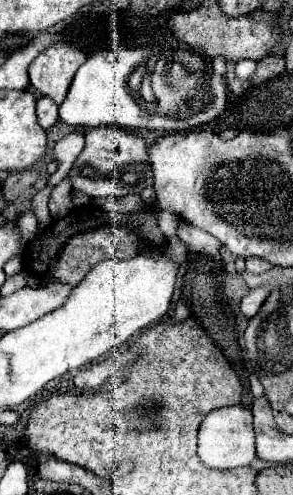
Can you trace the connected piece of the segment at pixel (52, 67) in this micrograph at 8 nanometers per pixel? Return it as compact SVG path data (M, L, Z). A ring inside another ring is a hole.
M66 43L44 49L28 67L30 87L50 97L58 105L64 101L74 73L86 61L86 55Z

